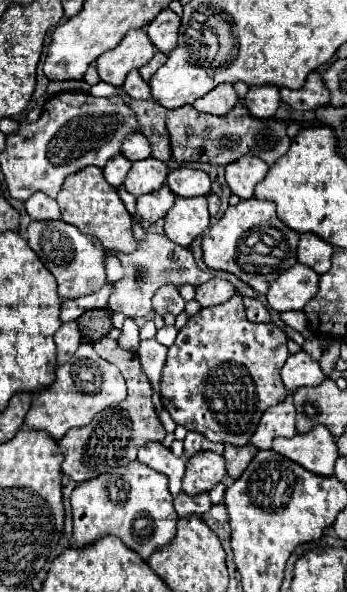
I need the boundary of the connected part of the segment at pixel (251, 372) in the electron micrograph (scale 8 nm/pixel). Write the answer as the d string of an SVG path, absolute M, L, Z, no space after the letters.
M235 292L233 298L223 304L201 308L179 330L175 344L167 352L167 362L161 374L161 400L165 410L177 424L185 426L187 430L201 432L213 442L245 446L251 440L261 420L261 414L269 406L281 402L285 396L285 386L279 376L279 370L289 356L285 344L287 334L283 328L275 324L257 324L247 320L241 292Z

